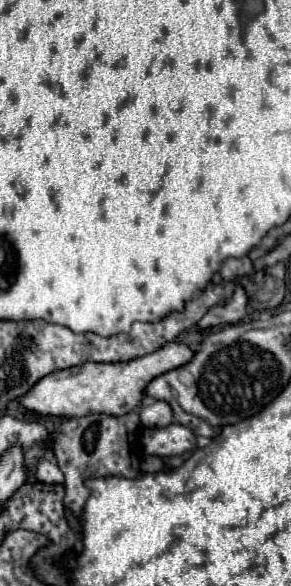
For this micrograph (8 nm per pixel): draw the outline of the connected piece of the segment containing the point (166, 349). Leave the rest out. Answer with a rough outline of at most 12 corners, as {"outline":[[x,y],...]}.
{"outline":[[185,344],[51,372],[19,398],[41,416],[123,416],[187,364]]}

